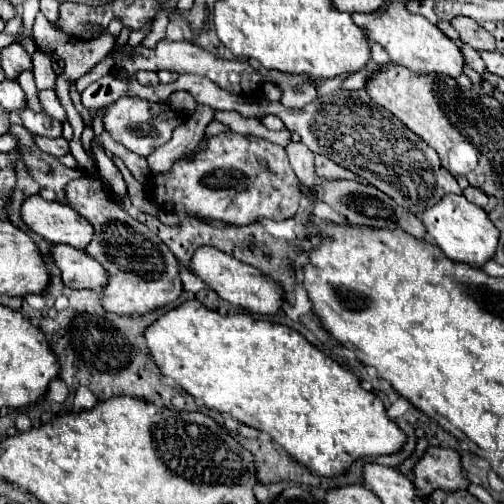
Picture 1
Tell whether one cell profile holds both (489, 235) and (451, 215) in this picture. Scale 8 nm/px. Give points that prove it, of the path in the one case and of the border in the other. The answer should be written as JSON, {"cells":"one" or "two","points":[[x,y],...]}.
{"cells":"one","points":[[465,232]]}

